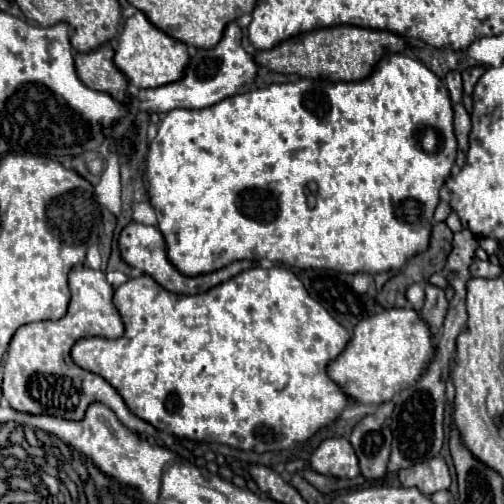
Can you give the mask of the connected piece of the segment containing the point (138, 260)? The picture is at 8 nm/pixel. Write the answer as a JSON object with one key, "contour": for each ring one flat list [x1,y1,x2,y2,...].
{"contour":[[128,223,122,231,120,231,120,239,118,239,118,247,120,247,120,257,124,263,128,263,130,267,138,267,140,271,144,271,146,275,150,275,160,287,164,287,166,291,172,291,172,293,184,293,184,295,196,295,196,293,204,293,208,291,210,287,216,287,228,279,232,279,234,275,238,275,240,271,244,269,250,269,254,267,256,263,254,261,234,261,230,263,228,267,224,269,218,269,214,273,206,273,202,277,186,277,182,275,166,257,166,247,164,247,164,237,162,233,152,227,152,225,144,225,144,223]]}

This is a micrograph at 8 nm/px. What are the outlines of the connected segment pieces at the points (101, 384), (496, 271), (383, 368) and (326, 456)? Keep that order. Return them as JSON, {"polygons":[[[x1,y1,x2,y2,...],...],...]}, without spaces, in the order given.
{"polygons":[[[84,265,74,267,68,275,68,285,70,285,72,299,70,299,68,313,62,319,26,323,14,333,8,345,8,357,4,361,4,371,2,371,4,373,2,395,14,409,22,413,56,415,74,421,84,417,84,411,92,401,100,401,108,405,116,413,118,421,126,425,130,431,152,435,156,429,150,423,134,417,126,407,124,399,116,393,116,389,106,379,86,369,80,369,70,359,72,345,82,337,98,335,106,339,116,339,124,335,124,323,112,303,114,289,106,281,106,273,94,271]],[[474,259,474,263,470,265,470,275,472,275,472,277,486,277,486,279,492,279,492,277,502,275,502,267,492,265,490,261]],[[394,307,360,321,346,349,328,363,326,373,354,403,380,405,408,385,414,385,432,355,432,335,422,317,414,309]],[[332,437,324,439,316,451,310,457,310,467,316,473,332,475,332,477,356,477,360,473,358,469,358,457,344,437]]]}

